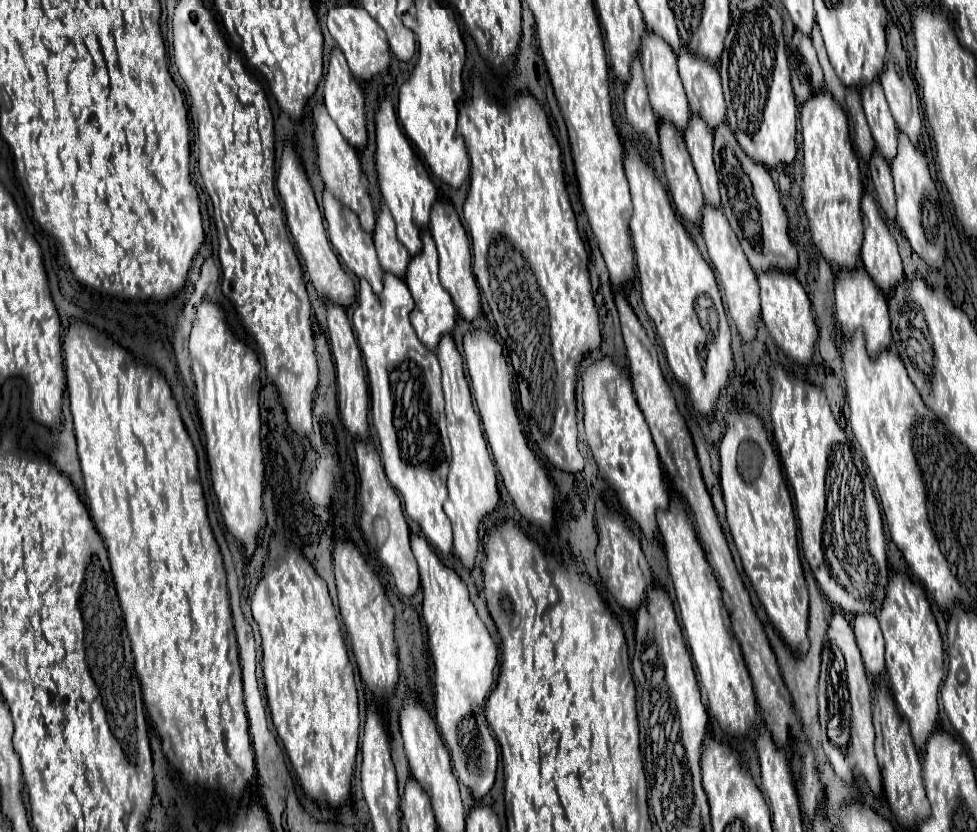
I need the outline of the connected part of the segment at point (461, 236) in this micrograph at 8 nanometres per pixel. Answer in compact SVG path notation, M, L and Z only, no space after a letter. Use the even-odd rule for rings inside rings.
M437 201L431 207L431 225L429 227L431 227L431 235L435 239L437 251L439 251L441 285L449 291L449 295L457 307L457 313L465 321L473 321L481 309L481 295L479 295L479 287L475 283L473 269L471 269L471 249L469 249L467 233L459 221L459 215L455 213L455 209L449 201Z

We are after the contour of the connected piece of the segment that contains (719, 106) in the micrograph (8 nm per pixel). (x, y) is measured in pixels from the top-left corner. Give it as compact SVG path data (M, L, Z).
M681 49L677 65L691 113L699 115L709 129L715 129L725 121L725 99L717 67L687 49Z

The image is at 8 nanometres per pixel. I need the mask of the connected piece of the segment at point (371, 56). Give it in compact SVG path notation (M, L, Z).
M339 5L331 7L327 11L327 29L331 37L337 41L339 49L343 51L349 69L357 81L369 81L373 75L377 75L381 69L389 67L391 55L389 55L389 45L385 39L385 31L377 25L377 21L363 9L355 5Z

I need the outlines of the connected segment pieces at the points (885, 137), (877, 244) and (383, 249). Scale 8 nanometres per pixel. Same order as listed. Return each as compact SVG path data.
M875 79L873 83L869 83L861 89L861 99L863 99L863 111L867 117L871 135L875 139L877 151L891 163L897 153L899 131L897 131L897 125L887 107L879 79Z
M869 193L863 195L861 213L863 213L863 227L865 227L861 261L865 265L865 271L873 279L873 283L885 295L889 295L903 279L903 265L901 265L897 241L889 233L877 203Z
M385 205L381 207L377 215L377 227L373 233L373 241L375 241L377 257L379 257L383 271L393 273L395 277L403 279L407 271L407 263L409 263L409 253L405 251L405 247L401 247L395 235L395 221L391 217L391 211Z

